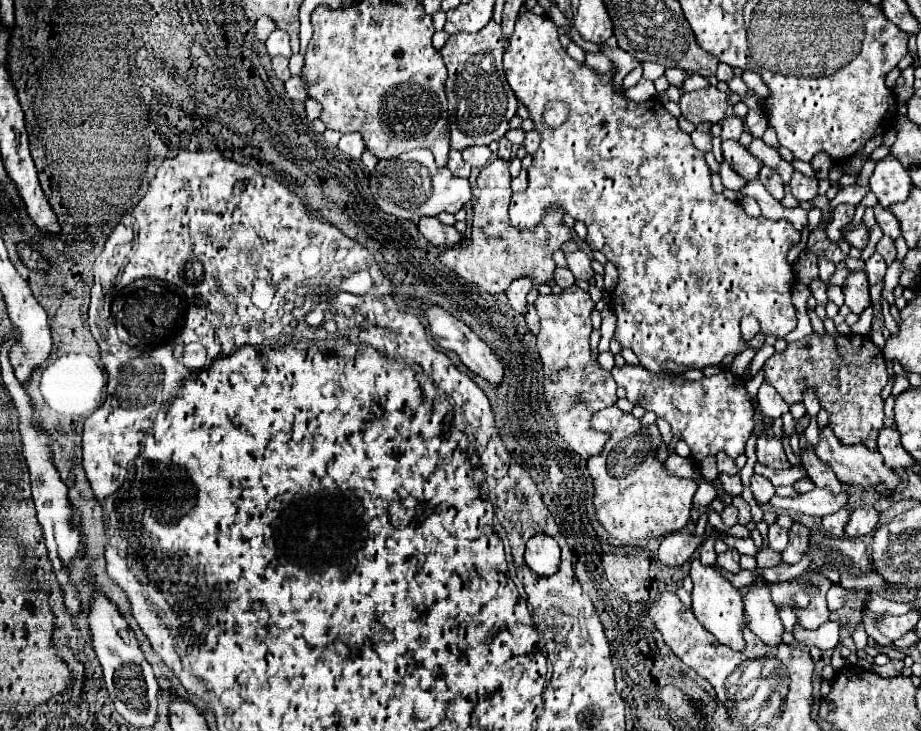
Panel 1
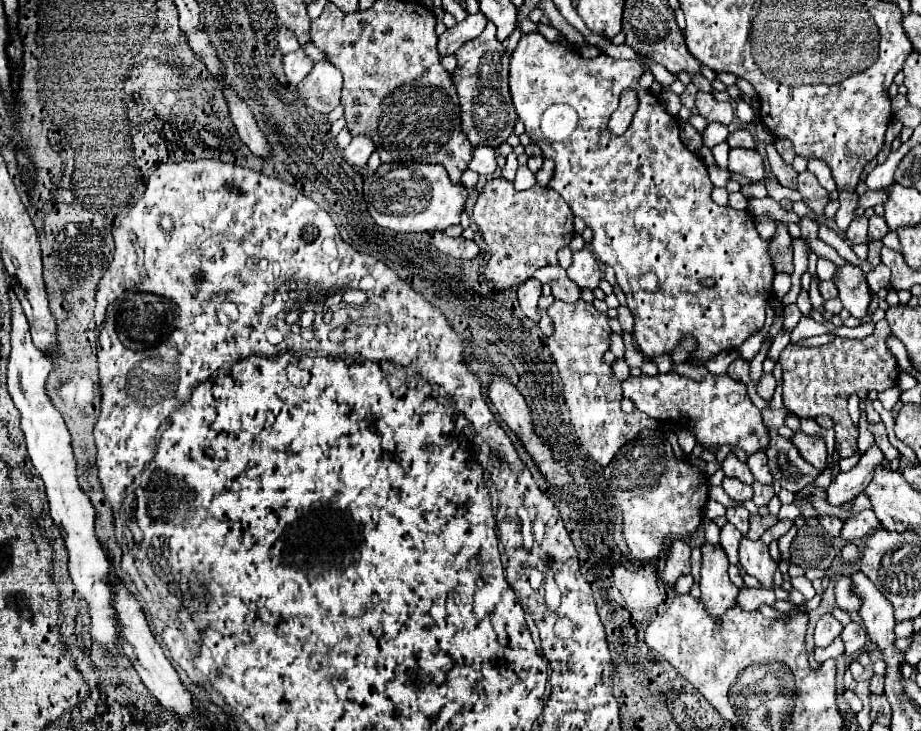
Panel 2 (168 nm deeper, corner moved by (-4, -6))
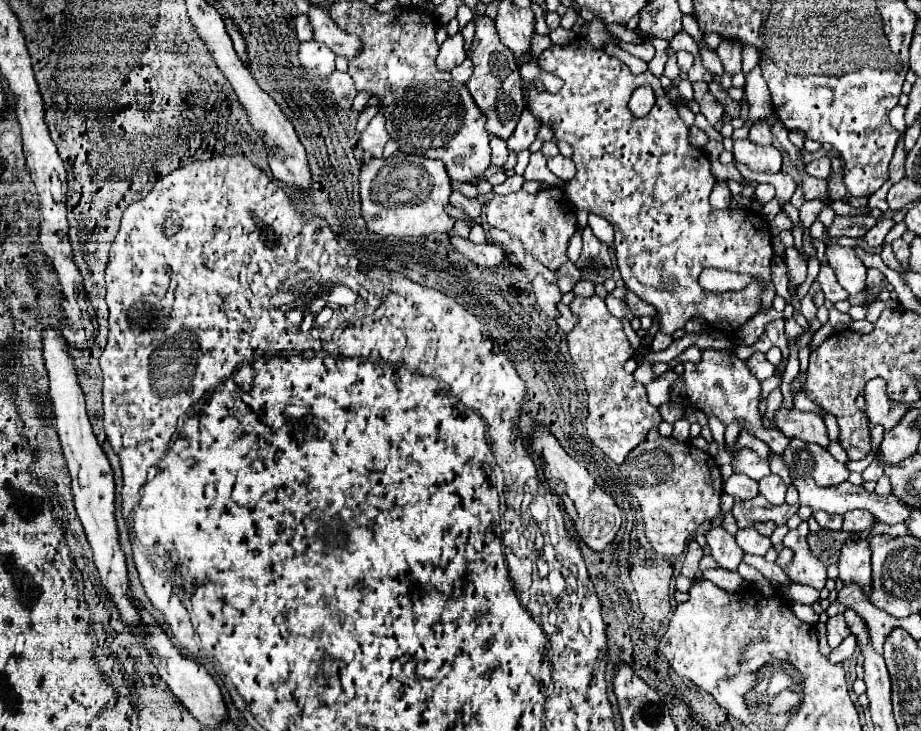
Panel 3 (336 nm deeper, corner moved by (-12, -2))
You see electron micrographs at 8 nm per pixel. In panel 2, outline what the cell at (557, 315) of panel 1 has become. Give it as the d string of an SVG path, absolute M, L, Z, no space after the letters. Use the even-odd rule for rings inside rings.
M583 299L575 303L555 301L547 309L547 313L555 325L555 331L549 337L547 345L559 367L559 377L565 387L565 399L571 411L571 426L575 430L577 445L583 445L583 451L591 457L591 461L606 467L624 444L635 439L643 429L657 429L659 421L639 411L621 411L623 391L621 385L615 387L619 379L613 375L613 369L607 367L607 363L603 361L605 351L609 351L611 347L611 327L605 313L597 311L591 303L585 303Z

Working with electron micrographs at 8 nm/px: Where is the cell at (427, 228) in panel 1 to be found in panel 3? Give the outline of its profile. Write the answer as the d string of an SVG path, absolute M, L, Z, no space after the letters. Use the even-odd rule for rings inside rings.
M451 235L451 245L453 245L461 255L465 255L467 259L471 259L473 263L477 263L477 265L481 265L481 267L497 267L497 265L505 259L503 249L497 247L497 245L493 245L493 243L475 245L475 243L471 243L469 239Z

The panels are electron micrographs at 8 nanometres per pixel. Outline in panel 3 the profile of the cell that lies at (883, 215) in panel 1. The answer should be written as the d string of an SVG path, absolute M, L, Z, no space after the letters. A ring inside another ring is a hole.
M879 219L877 225L865 235L865 241L867 241L871 247L879 247L879 245L883 245L885 235L889 233L889 229L891 229L893 225L895 225L893 219Z

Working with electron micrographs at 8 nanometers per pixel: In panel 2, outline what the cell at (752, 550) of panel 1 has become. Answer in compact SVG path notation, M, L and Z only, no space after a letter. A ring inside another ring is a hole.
M675 541L667 555L667 567L663 571L663 583L673 585L681 575L691 573L691 547L685 541Z

